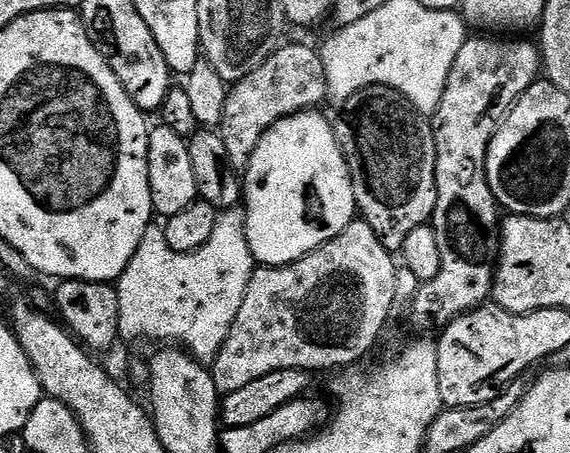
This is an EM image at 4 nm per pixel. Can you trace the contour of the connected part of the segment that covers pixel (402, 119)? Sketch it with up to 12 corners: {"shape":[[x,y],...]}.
{"shape":[[364,87],[335,136],[362,222],[392,253],[437,205],[435,128]]}

